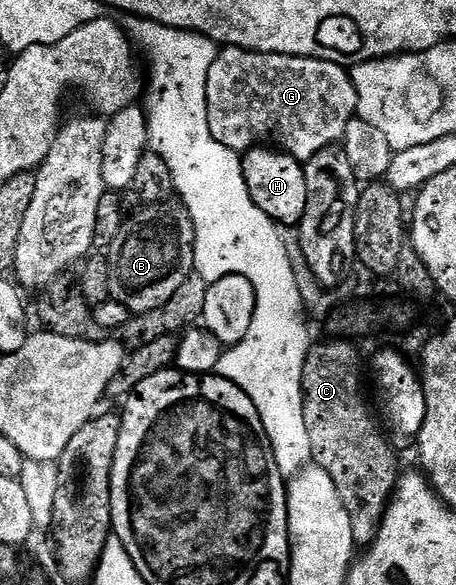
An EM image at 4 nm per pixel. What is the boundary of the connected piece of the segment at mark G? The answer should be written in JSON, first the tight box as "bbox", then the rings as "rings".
{"bbox":[208,46,358,163],"rings":[[[227,46],[219,49],[218,59],[212,64],[212,72],[208,72],[208,128],[212,128],[212,136],[224,144],[224,148],[235,152],[245,152],[263,144],[273,144],[284,154],[290,154],[297,162],[305,163],[316,152],[337,147],[346,135],[348,124],[358,112],[358,93],[354,87],[351,71],[335,62],[325,62],[323,58],[305,58],[291,54],[261,54],[255,50],[242,50],[239,46]]]}

